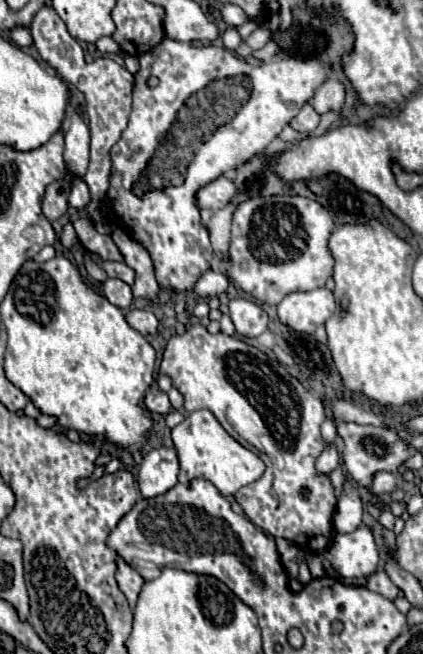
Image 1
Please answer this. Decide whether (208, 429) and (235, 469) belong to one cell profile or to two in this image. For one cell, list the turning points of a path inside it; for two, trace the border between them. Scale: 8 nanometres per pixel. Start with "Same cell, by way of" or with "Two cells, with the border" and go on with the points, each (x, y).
Same cell, by way of (215, 436)

